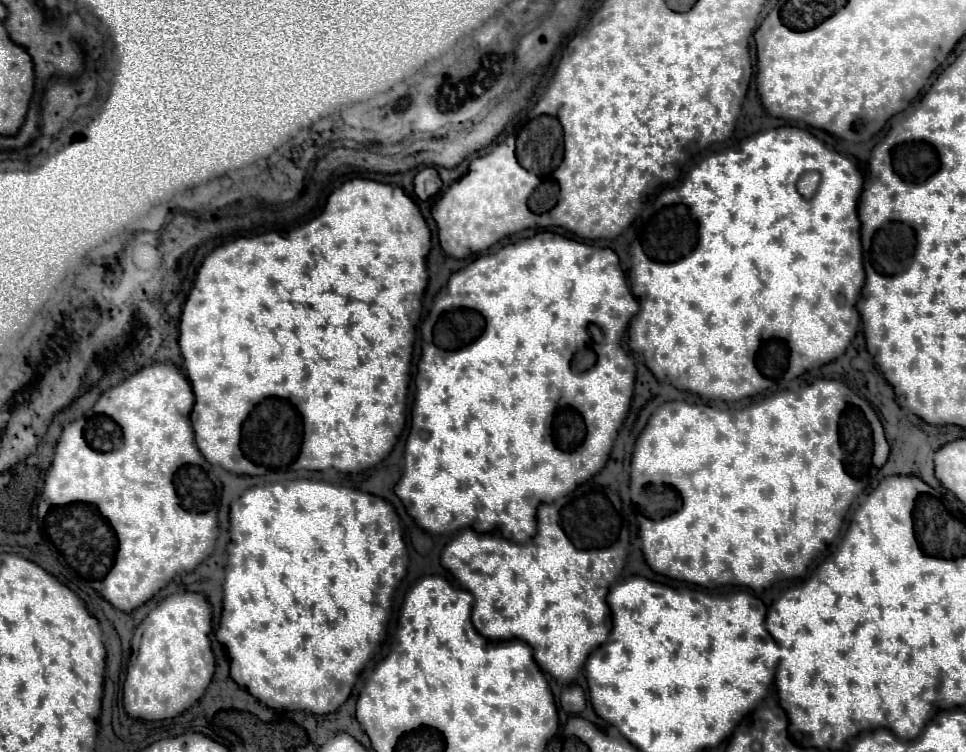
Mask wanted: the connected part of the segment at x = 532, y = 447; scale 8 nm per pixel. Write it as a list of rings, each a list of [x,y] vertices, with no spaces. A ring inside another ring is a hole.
[[[538,233],[536,237],[516,245],[506,245],[498,250],[493,248],[454,273],[448,285],[436,295],[430,315],[422,323],[422,357],[414,377],[416,411],[412,409],[412,425],[406,439],[406,469],[394,487],[406,513],[416,521],[416,525],[428,533],[454,533],[460,529],[472,529],[476,533],[498,533],[508,541],[520,543],[536,535],[536,497],[544,497],[544,503],[552,503],[558,497],[564,497],[564,493],[572,493],[572,489],[580,487],[584,481],[594,479],[608,465],[608,461],[614,461],[614,445],[626,419],[626,411],[631,405],[636,380],[634,358],[623,343],[624,331],[636,313],[638,299],[630,291],[616,253],[612,249],[598,249],[586,243],[578,243],[556,233]],[[510,507],[514,515],[512,519],[504,521],[502,513]]]

